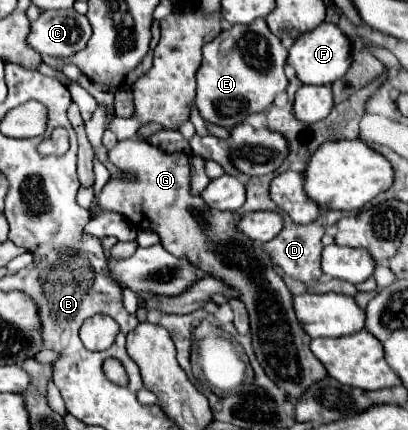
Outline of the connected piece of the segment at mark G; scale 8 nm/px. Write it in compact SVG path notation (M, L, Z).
M128 139L128 141L118 141L118 147L114 147L114 149L108 151L108 159L110 159L110 163L114 163L114 165L120 169L122 177L112 177L112 179L102 187L102 191L100 191L100 195L98 195L100 205L102 205L104 209L110 209L110 211L116 211L116 213L124 215L136 229L152 229L152 231L156 231L156 233L160 235L160 239L162 239L162 245L164 245L172 255L176 255L176 257L184 257L184 255L186 255L186 257L188 257L194 265L198 265L204 273L214 273L216 277L224 279L228 285L232 285L232 287L236 287L236 289L240 291L240 299L244 301L244 305L246 305L246 309L248 309L248 315L250 315L250 329L252 329L252 345L254 345L254 353L256 353L260 365L264 367L266 375L268 375L280 389L284 389L292 399L300 399L300 395L304 395L304 391L306 391L312 383L318 383L318 379L324 379L328 373L324 371L324 365L312 355L312 351L310 351L310 347L308 347L308 345L310 345L310 337L306 335L306 331L302 331L302 327L298 325L298 321L296 321L296 317L294 317L294 309L292 309L292 293L288 291L284 279L272 269L270 257L262 251L262 245L256 243L256 241L250 241L246 235L240 235L240 233L236 231L236 221L238 221L238 215L236 215L236 213L210 209L210 207L206 207L206 205L202 203L200 197L192 197L192 195L190 195L190 163L188 163L188 157L186 157L184 153L180 153L180 151L166 153L166 151L162 151L160 147L154 147L154 145L146 143L146 141Z

